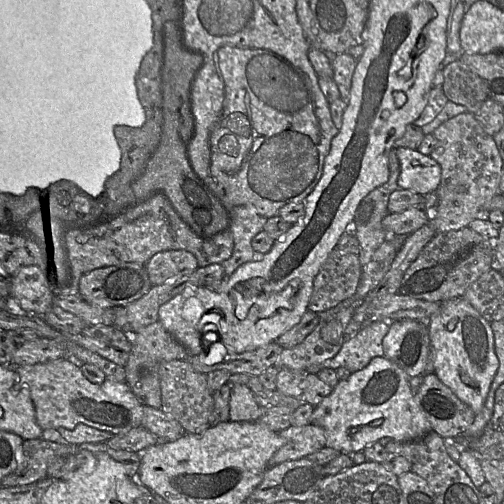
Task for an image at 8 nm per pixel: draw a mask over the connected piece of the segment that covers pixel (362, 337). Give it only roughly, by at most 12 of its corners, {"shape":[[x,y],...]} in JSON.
{"shape":[[390,322],[366,323],[339,352],[305,373],[362,370],[383,357]]}

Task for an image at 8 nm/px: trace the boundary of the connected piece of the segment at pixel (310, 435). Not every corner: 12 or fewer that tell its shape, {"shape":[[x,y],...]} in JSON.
{"shape":[[313,423],[278,434],[283,445],[269,467],[306,458],[326,445]]}

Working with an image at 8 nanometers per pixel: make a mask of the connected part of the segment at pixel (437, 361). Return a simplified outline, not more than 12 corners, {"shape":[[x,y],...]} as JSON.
{"shape":[[463,297],[428,319],[434,373],[476,415],[499,366]]}

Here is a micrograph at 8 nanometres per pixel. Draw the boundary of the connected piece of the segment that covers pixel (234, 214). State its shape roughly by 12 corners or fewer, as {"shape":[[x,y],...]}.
{"shape":[[253,206],[229,211],[234,248],[225,277],[256,260],[251,242],[267,221]]}

